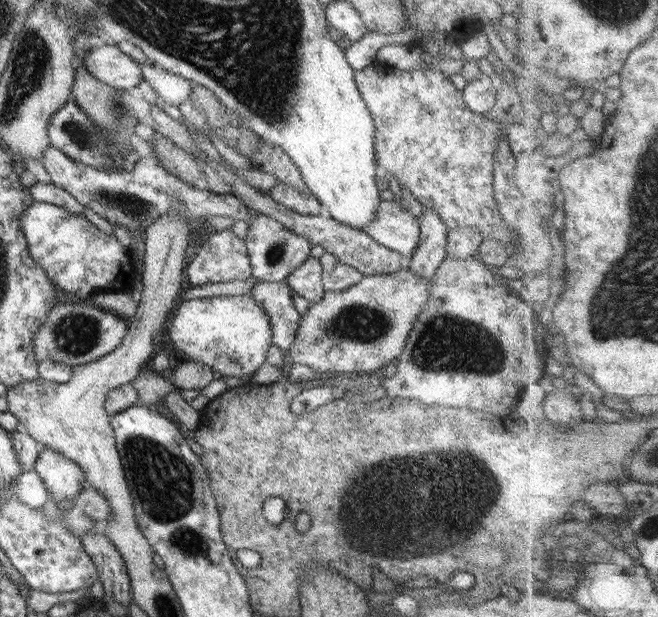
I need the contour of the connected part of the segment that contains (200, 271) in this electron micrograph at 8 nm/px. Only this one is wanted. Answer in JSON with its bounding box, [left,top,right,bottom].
[186,229,252,286]

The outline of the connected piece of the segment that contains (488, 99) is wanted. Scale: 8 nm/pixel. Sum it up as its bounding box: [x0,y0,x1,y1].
[461,74,498,115]

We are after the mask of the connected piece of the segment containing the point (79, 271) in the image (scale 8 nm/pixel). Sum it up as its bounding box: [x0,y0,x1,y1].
[20,201,137,300]

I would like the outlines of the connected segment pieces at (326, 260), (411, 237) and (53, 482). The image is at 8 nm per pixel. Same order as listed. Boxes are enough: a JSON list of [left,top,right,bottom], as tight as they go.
[[319,252,364,292],[364,201,420,260],[33,447,86,503]]

